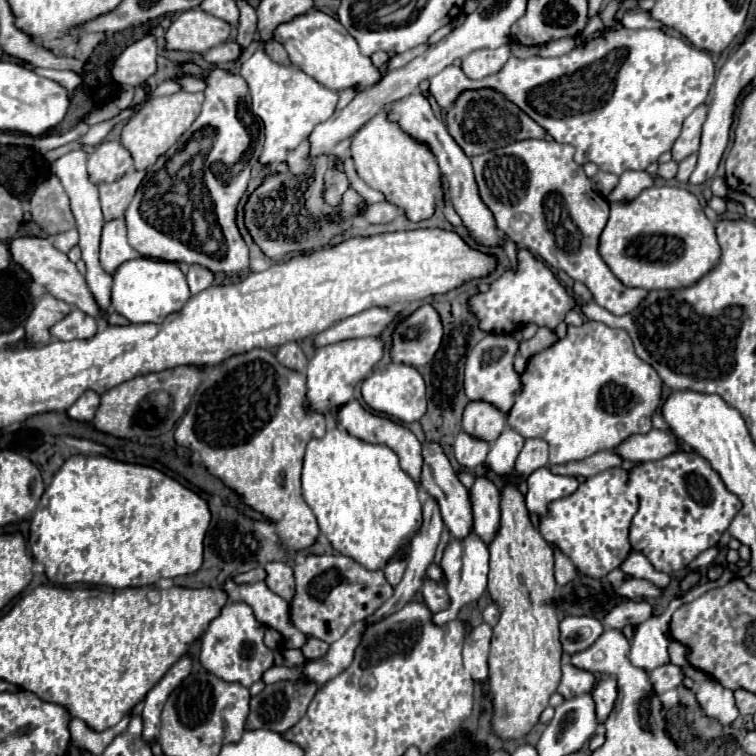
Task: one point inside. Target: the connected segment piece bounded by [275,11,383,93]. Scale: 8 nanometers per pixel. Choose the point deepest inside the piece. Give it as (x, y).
(316, 42)

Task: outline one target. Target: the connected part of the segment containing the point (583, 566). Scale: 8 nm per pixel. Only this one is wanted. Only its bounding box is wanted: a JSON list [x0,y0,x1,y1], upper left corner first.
[539,467,637,579]

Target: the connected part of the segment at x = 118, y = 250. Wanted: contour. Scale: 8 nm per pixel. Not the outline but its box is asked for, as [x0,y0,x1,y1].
[101,219,139,275]

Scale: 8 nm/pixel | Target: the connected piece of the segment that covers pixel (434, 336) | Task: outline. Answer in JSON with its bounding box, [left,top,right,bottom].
[391,305,443,367]

